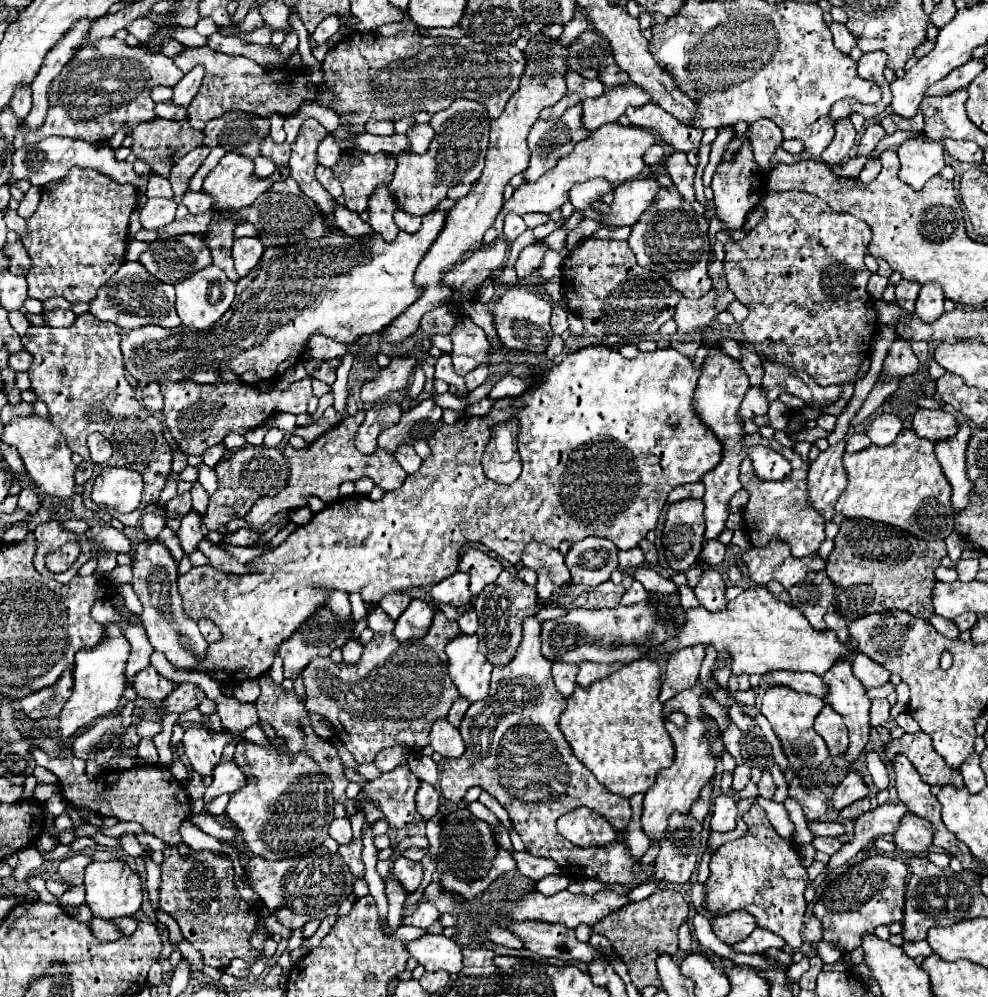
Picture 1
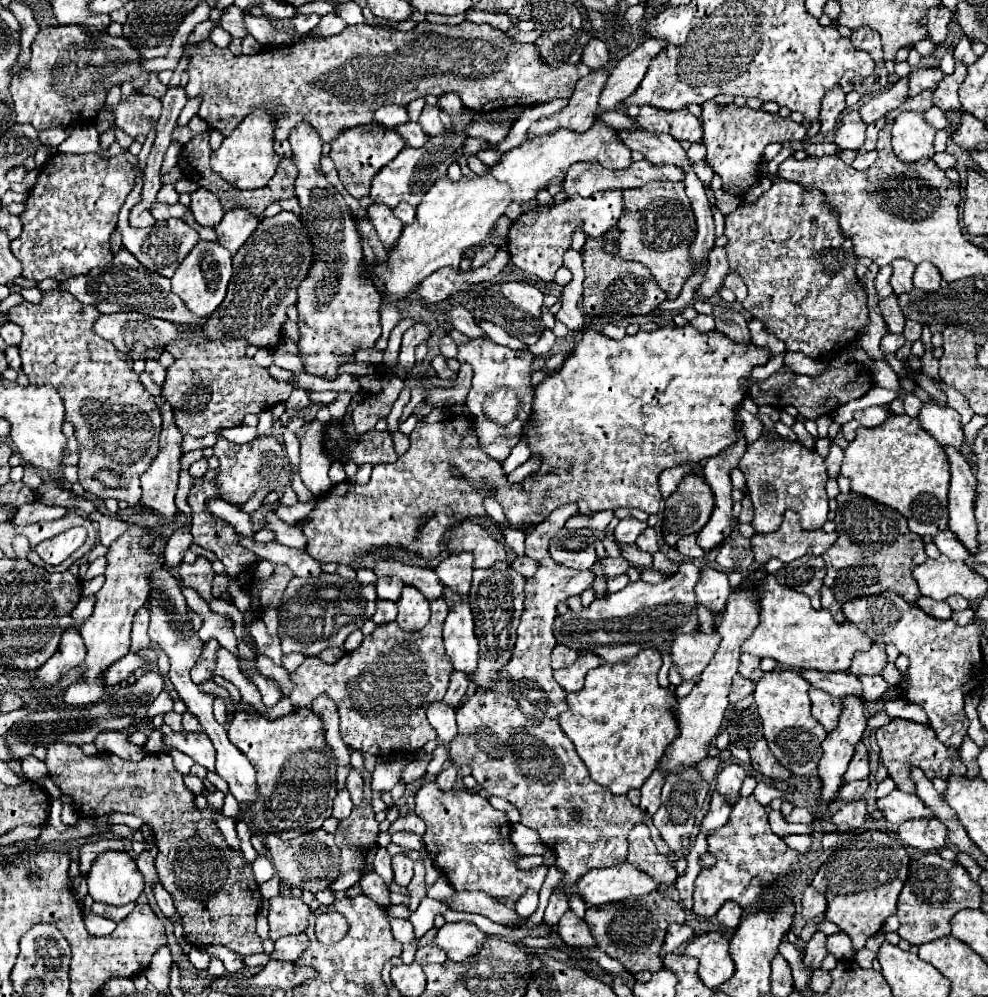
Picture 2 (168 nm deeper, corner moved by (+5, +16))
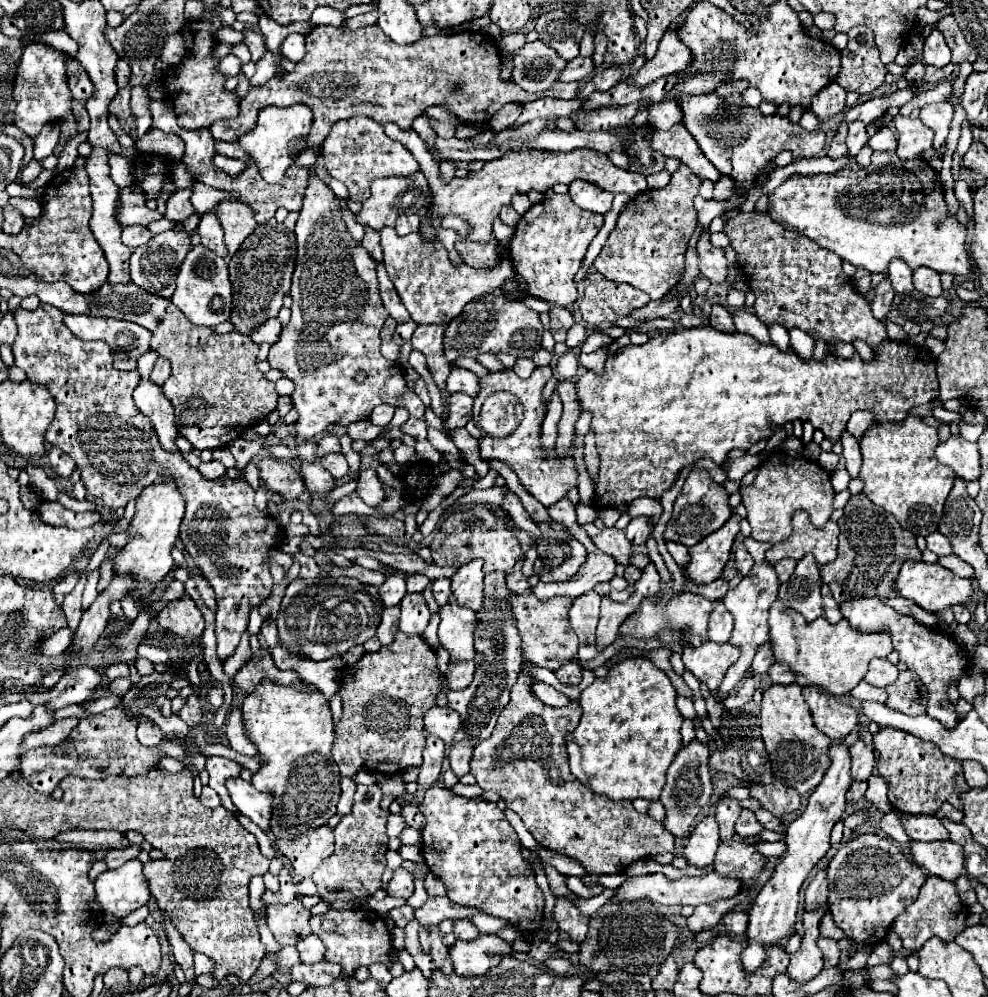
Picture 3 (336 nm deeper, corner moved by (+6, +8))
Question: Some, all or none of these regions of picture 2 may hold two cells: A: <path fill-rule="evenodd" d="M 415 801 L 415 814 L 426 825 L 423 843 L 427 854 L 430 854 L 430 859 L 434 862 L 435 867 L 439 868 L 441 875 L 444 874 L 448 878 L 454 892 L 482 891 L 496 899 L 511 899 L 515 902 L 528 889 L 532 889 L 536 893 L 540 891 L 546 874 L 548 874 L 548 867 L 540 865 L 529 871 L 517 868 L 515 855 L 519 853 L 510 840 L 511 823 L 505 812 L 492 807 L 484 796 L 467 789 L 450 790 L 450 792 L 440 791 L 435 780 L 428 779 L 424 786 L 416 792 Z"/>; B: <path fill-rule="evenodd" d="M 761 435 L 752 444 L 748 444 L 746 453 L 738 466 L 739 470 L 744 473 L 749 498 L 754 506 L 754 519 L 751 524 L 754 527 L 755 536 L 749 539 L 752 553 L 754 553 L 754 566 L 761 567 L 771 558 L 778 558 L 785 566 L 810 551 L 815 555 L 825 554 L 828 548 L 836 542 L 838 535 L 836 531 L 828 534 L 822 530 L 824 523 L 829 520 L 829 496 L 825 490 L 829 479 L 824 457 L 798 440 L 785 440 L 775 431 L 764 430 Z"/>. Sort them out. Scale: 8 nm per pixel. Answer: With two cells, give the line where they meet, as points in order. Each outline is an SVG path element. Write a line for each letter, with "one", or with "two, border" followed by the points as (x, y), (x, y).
A: one
B: two, border (821, 529), (803, 529), (797, 513), (788, 509), (773, 531), (755, 533)

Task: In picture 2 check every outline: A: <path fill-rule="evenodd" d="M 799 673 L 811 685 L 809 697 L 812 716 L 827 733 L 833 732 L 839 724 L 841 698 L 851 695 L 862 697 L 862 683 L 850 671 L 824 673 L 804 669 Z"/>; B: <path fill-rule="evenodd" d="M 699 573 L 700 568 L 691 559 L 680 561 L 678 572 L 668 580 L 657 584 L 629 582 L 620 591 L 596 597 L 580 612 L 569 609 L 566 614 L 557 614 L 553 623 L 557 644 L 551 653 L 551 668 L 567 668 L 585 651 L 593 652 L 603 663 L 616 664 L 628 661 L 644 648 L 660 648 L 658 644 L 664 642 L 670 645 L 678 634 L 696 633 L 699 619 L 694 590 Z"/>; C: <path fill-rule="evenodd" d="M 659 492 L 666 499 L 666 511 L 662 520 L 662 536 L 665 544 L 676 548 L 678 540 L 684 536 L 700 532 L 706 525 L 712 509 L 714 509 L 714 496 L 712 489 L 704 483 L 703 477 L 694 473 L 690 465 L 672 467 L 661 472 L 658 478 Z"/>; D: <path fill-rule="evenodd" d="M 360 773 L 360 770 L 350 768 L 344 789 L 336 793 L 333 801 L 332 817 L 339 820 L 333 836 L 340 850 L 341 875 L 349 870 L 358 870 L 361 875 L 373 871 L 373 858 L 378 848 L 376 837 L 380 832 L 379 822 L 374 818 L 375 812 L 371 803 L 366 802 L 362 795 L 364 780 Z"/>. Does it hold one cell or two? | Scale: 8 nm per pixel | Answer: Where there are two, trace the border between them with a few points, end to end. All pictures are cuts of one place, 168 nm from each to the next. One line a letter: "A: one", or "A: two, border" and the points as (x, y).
A: two, border (811, 687), (822, 689), (840, 699)
B: two, border (557, 644), (563, 643), (579, 652)
C: two, border (694, 474), (686, 475), (666, 499)
D: two, border (344, 788), (349, 794), (352, 806), (349, 814), (339, 821)

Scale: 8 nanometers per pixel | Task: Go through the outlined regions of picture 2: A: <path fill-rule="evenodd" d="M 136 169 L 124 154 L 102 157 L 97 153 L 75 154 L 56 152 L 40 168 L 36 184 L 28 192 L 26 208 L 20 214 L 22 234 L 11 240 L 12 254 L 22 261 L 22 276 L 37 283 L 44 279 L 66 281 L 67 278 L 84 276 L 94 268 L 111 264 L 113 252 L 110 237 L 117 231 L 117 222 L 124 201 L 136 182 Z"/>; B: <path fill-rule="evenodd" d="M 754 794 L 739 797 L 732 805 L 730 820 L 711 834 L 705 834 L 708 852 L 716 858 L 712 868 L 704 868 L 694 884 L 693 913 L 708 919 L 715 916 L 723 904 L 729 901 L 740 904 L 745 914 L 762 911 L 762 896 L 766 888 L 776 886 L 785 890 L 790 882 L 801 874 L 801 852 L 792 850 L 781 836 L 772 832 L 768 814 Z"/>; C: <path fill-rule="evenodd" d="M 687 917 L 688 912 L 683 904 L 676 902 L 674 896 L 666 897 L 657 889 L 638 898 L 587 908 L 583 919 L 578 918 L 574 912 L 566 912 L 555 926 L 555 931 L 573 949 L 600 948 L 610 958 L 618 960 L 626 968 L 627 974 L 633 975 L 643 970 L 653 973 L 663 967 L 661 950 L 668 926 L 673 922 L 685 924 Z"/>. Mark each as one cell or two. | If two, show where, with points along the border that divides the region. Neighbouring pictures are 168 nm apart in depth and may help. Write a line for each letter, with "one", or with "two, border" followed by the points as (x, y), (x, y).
A: one
B: one
C: two, border (583, 918), (590, 933), (597, 947)

